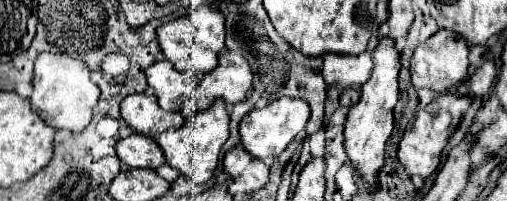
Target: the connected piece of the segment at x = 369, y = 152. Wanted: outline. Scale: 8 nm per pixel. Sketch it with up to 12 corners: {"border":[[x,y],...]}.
{"border":[[395,41],[373,49],[373,73],[349,109],[345,151],[369,185],[393,131]]}

